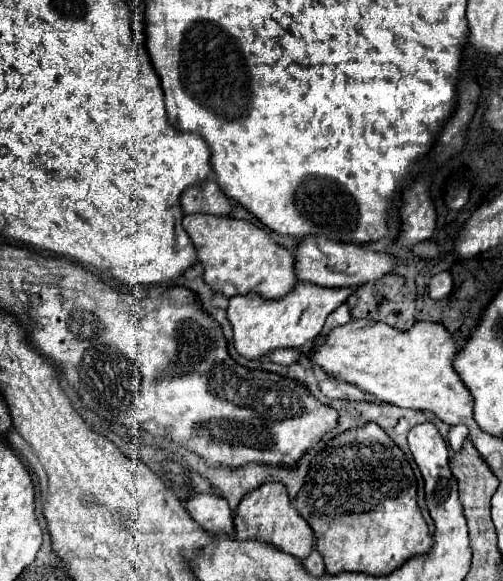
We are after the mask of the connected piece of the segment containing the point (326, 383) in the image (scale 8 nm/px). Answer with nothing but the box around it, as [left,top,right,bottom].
[319,377,377,401]

